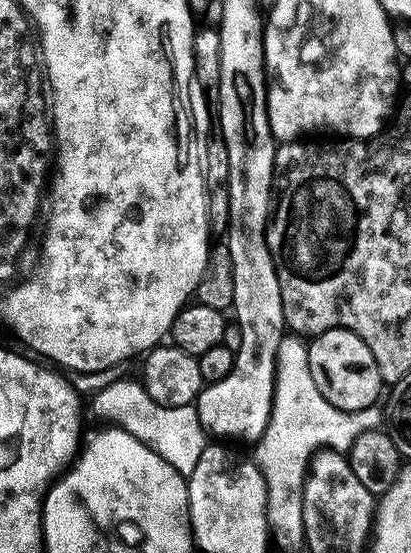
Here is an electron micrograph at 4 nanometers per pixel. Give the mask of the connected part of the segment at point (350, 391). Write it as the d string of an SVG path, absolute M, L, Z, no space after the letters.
M347 329L324 331L313 338L308 345L308 367L320 395L324 395L332 407L343 409L345 413L378 405L383 396L384 382L376 367L376 359L372 359L372 351L368 351L364 339Z

